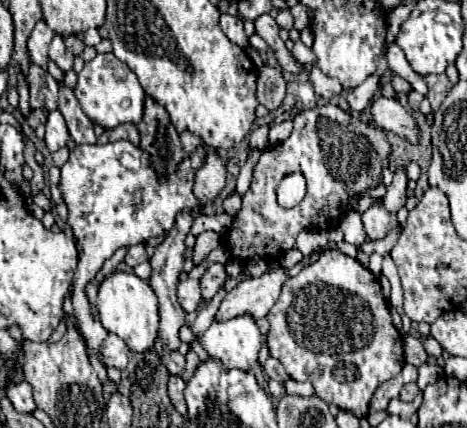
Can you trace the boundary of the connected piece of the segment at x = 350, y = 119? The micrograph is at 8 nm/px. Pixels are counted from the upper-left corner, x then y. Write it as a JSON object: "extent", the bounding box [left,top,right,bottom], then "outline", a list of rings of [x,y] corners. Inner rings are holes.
{"extent":[230,104,390,260],"outline":[[[326,104],[304,110],[294,118],[294,130],[286,142],[272,146],[258,158],[248,192],[242,196],[242,208],[234,216],[232,228],[242,246],[230,246],[232,258],[276,260],[296,244],[296,236],[304,228],[330,230],[338,226],[338,218],[346,210],[358,210],[358,198],[370,188],[382,184],[382,170],[388,168],[390,142],[388,136],[350,112]],[[294,172],[306,178],[306,196],[294,208],[282,208],[276,200],[278,184]]]}

